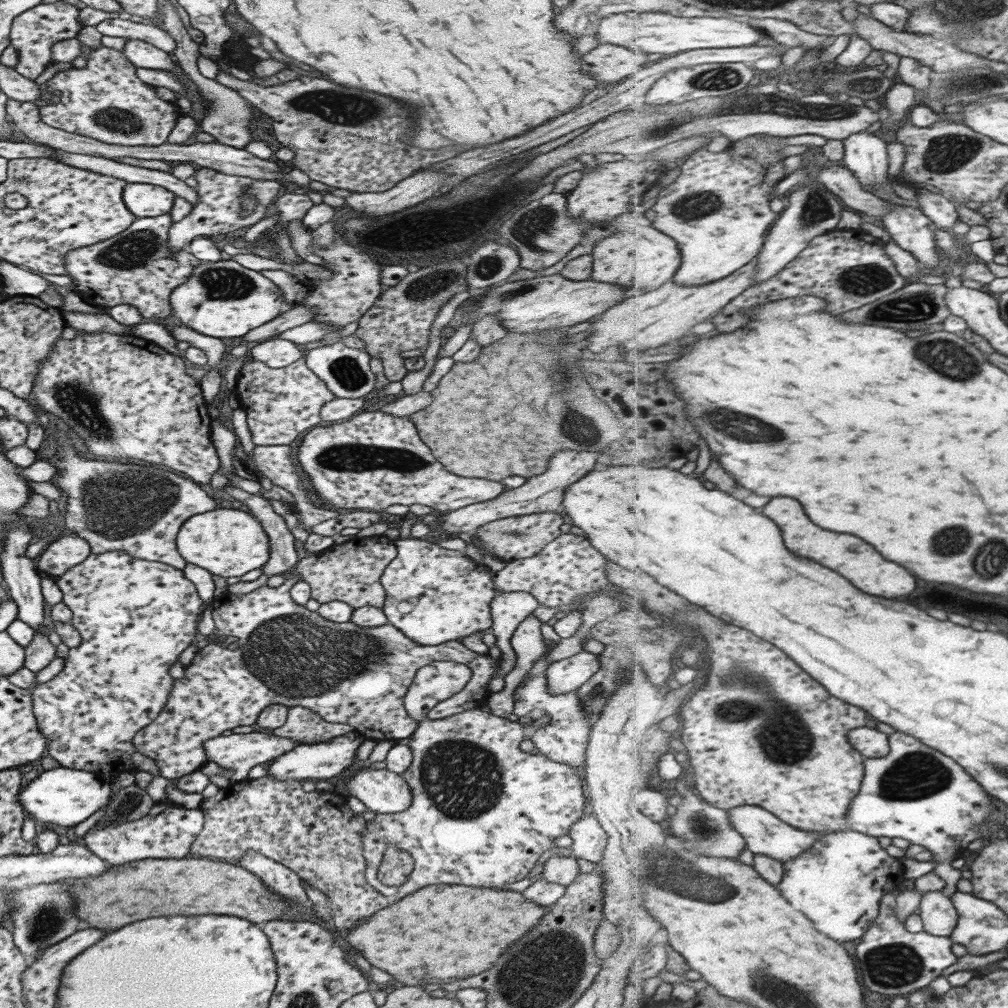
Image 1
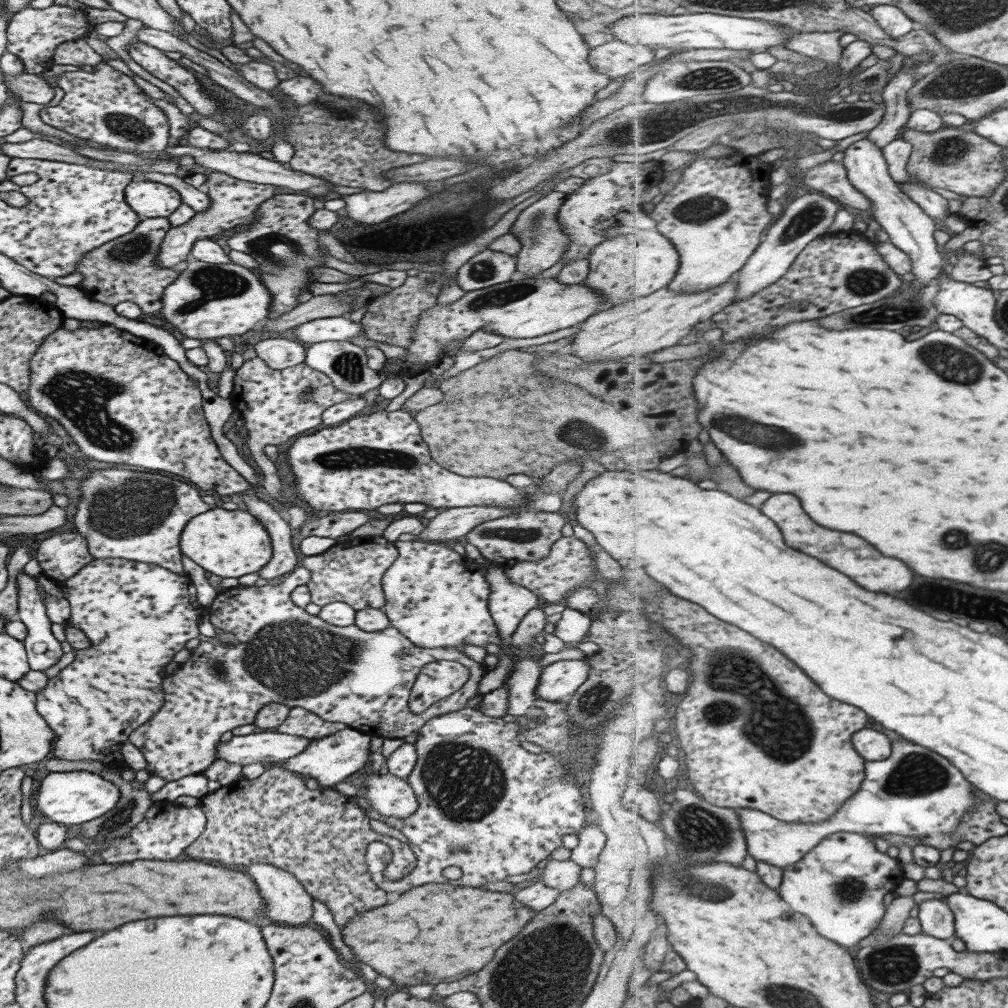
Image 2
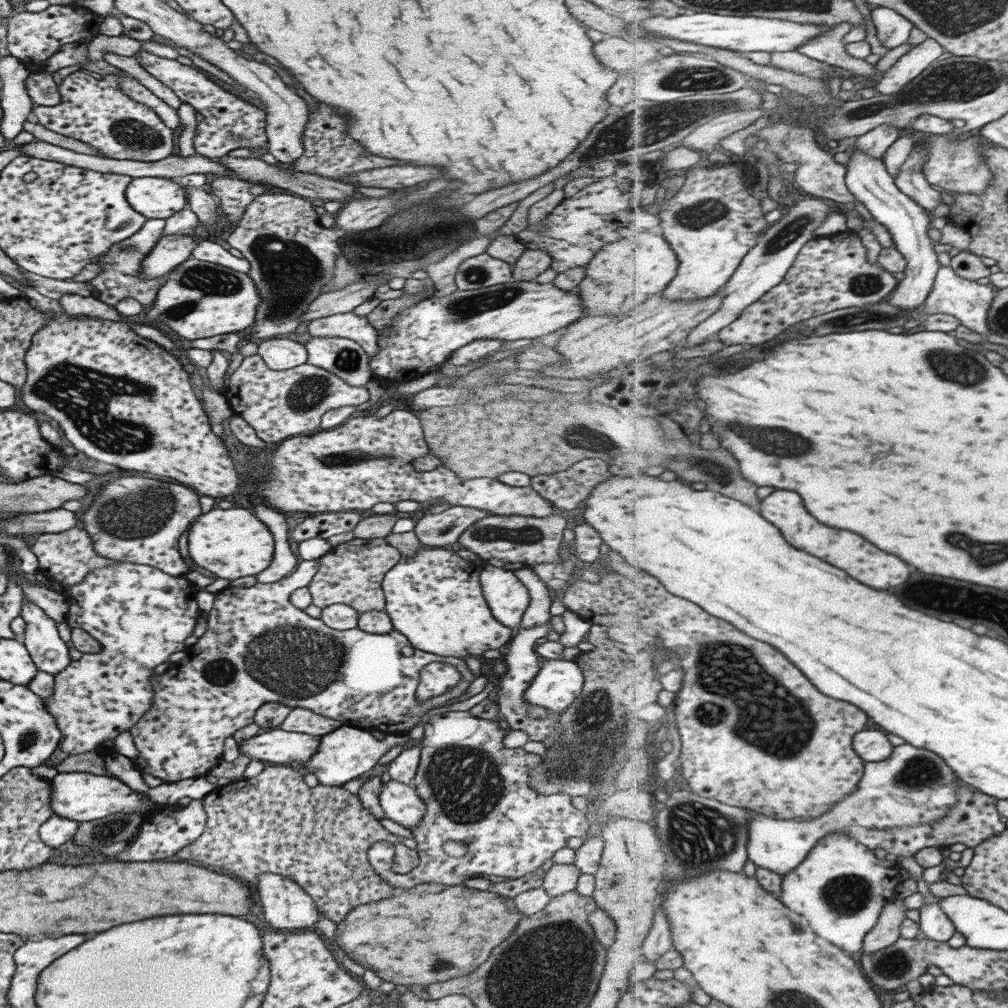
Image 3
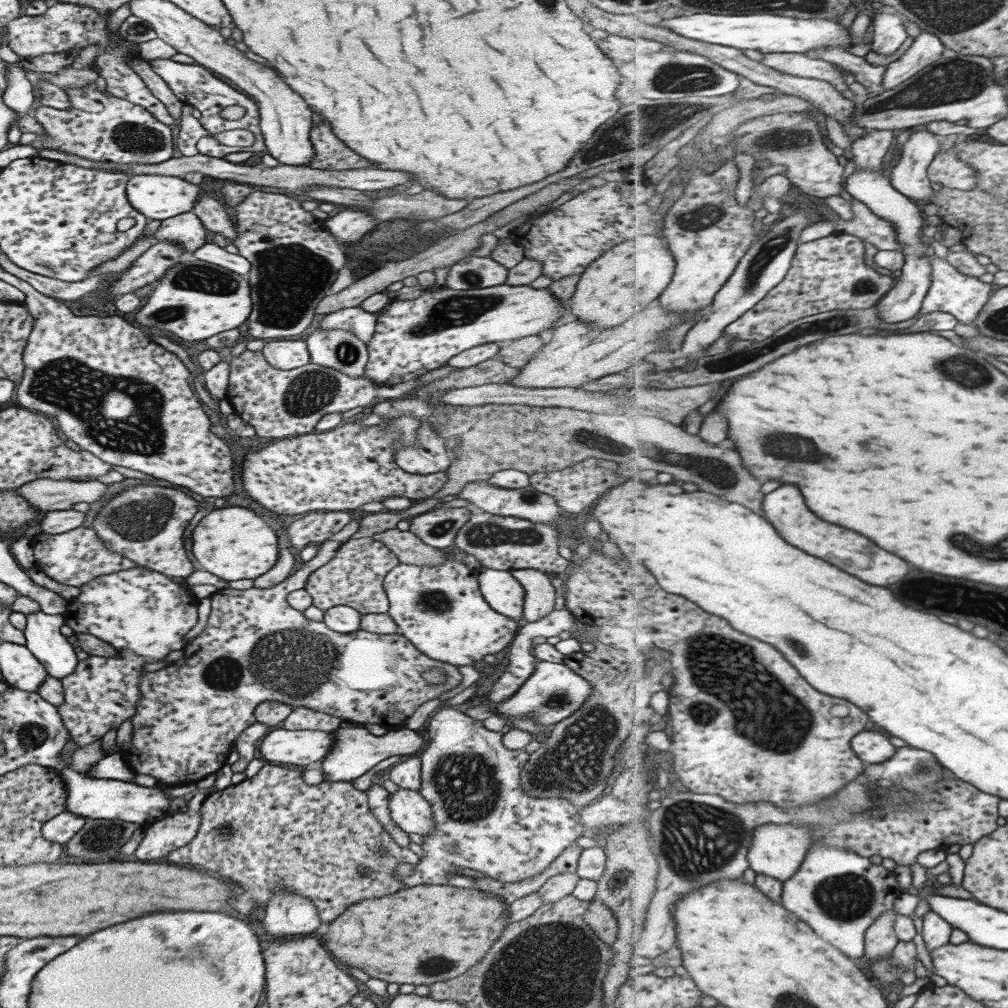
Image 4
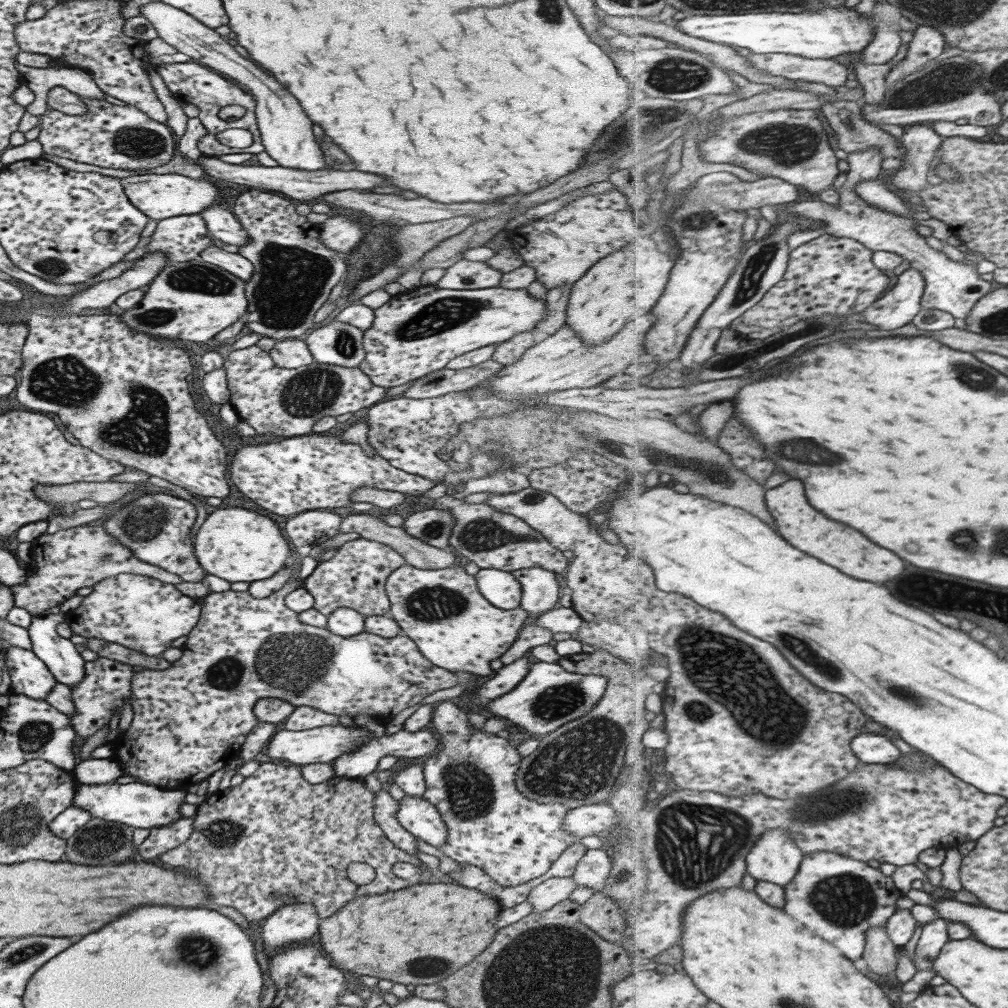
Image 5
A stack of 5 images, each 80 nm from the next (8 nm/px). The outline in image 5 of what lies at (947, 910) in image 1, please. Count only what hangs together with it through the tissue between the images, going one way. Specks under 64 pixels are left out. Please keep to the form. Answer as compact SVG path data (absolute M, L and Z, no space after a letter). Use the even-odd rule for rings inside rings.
M936 918L923 924L921 938L917 940L912 964L916 971L934 969L935 959L941 954L941 949L950 941L950 921Z

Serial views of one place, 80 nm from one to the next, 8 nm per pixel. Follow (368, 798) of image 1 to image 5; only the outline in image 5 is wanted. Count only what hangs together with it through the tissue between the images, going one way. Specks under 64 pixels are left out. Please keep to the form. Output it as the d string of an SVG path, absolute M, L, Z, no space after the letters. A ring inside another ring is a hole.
M404 795L398 801L397 822L408 834L439 848L447 840L447 830L436 808L425 799Z

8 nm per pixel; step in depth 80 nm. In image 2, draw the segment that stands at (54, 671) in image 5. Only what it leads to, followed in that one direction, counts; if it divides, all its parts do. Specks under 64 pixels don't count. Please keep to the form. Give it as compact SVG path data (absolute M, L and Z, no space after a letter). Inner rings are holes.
M22 570L15 575L15 584L17 587L17 614L18 619L24 624L27 635L24 644L26 652L26 661L29 670L44 671L53 666L63 654L59 641L51 634L51 622L47 618L45 607L42 601L42 592L39 588L36 578L27 575Z

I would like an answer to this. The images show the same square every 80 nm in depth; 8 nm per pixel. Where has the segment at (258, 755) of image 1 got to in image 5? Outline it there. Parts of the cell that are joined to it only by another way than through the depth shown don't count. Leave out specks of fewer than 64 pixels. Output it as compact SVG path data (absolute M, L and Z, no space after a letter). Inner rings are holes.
M339 724L333 726L319 726L307 730L290 731L282 729L275 731L268 740L266 754L271 758L291 765L303 766L304 764L330 763L340 754L348 753L356 749L359 745L366 743L373 737L369 731L365 731L358 726L345 727Z

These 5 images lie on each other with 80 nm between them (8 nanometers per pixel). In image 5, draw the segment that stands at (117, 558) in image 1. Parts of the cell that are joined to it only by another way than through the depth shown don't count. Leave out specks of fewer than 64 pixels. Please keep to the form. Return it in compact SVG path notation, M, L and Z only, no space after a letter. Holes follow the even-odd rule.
M121 573L99 580L78 607L63 613L73 635L98 638L125 648L160 656L179 636L187 635L197 624L199 600L183 595L174 585L142 574ZM98 656L95 660L84 661L83 665L83 678L73 686L68 687L72 689L72 705L74 706L74 713L70 716L70 725L75 731L77 736L81 738L90 738L92 734L95 734L97 730L101 730L113 716L113 709L123 706L123 699L129 698L131 694L131 677L133 675L132 666L123 662L117 662L109 660L109 658L103 658Z

